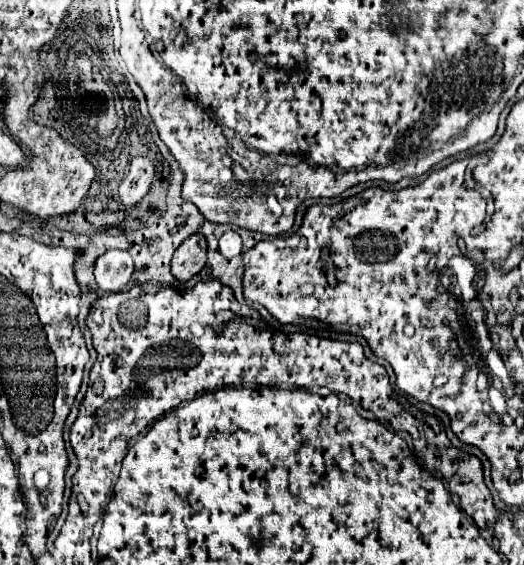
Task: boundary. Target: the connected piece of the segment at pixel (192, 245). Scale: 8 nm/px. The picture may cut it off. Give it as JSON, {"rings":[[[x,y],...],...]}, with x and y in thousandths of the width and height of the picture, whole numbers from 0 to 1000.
{"rings":[[[368,414],[334,442],[326,460],[326,485],[345,499],[365,496],[372,485],[384,481],[391,460],[395,460],[395,425],[387,414]]]}

